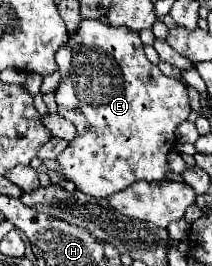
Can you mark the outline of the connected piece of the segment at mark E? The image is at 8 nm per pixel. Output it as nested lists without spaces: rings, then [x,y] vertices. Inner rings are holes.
[[[82,19],[78,33],[72,33],[66,45],[58,49],[56,63],[62,75],[56,89],[58,113],[76,127],[74,141],[56,157],[60,175],[92,197],[110,197],[136,181],[166,181],[164,175],[170,171],[166,157],[176,145],[176,127],[188,119],[192,109],[188,103],[188,87],[178,79],[166,77],[158,65],[146,59],[140,35],[126,27]]]

